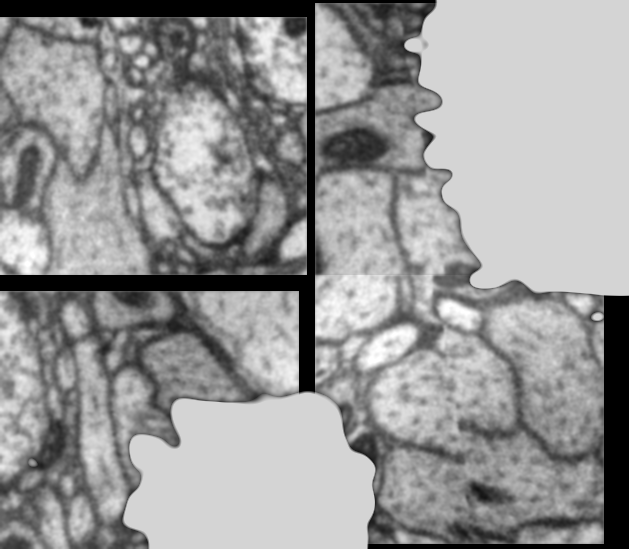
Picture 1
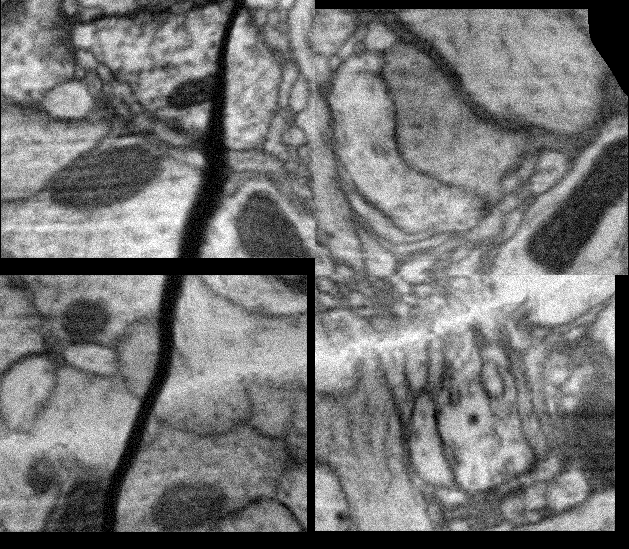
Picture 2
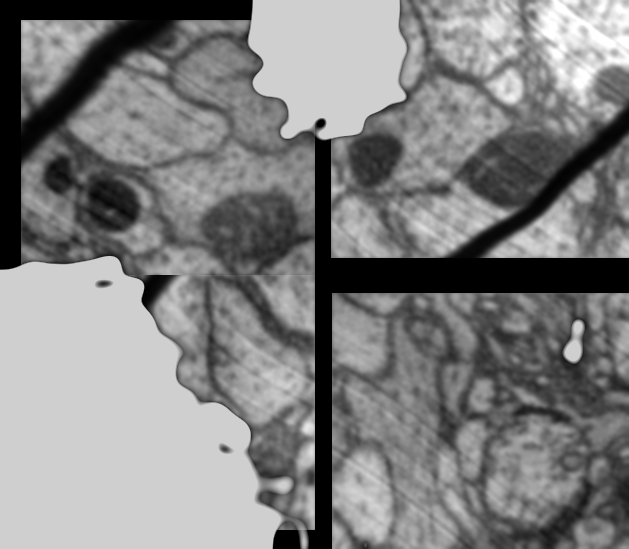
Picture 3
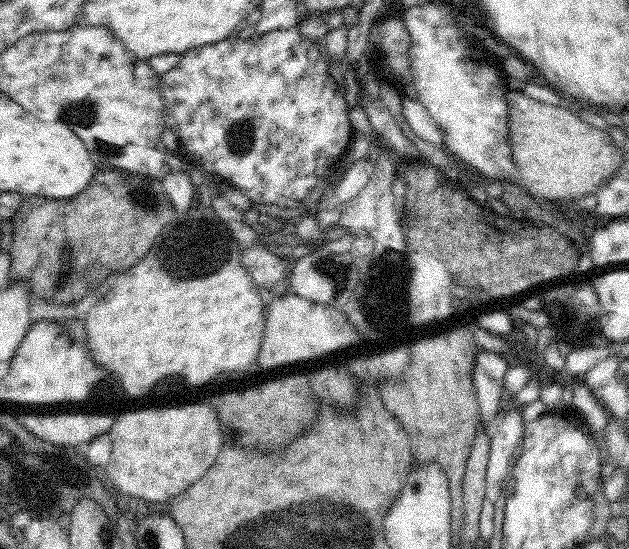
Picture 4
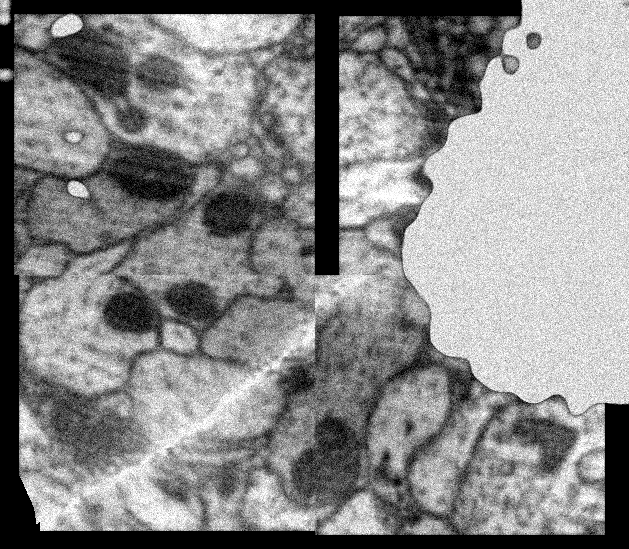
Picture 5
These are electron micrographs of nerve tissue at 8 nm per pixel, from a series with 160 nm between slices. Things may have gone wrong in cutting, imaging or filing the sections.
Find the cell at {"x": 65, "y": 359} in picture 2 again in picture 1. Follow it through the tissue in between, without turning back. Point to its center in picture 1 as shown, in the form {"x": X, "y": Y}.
{"x": 460, "y": 316}

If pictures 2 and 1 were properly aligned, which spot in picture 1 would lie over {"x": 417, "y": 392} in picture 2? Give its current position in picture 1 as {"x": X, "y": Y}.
{"x": 144, "y": 144}

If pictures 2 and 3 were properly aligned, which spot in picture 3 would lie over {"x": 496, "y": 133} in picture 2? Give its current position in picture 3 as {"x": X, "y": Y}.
{"x": 277, "y": 371}

